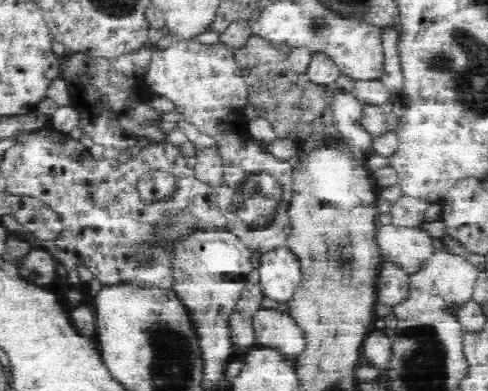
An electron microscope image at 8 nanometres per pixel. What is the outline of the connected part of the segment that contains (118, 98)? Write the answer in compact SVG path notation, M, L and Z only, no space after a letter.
M145 39L135 50L115 58L67 48L58 56L58 77L65 81L70 105L78 114L76 126L93 144L113 148L119 155L128 154L137 146L157 146L168 140L169 131L163 127L165 113L151 106L154 93L143 80L158 50L155 42Z

